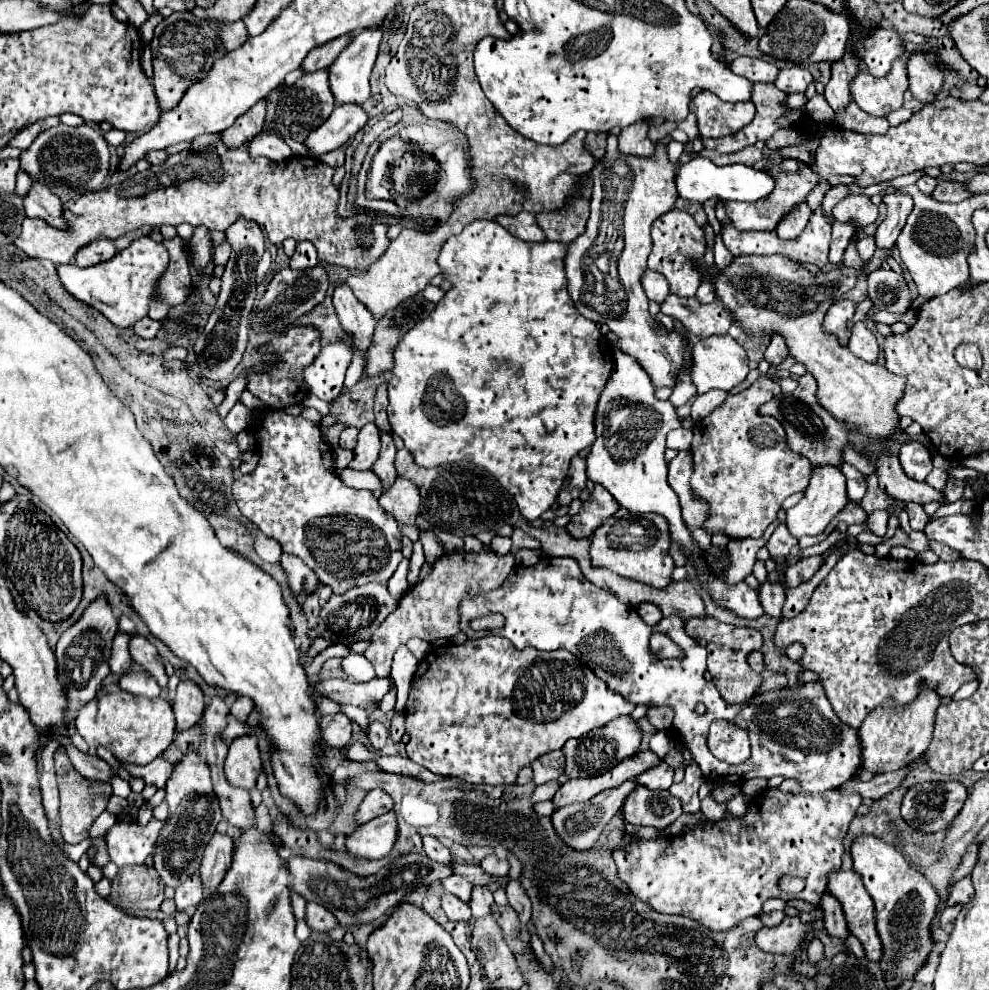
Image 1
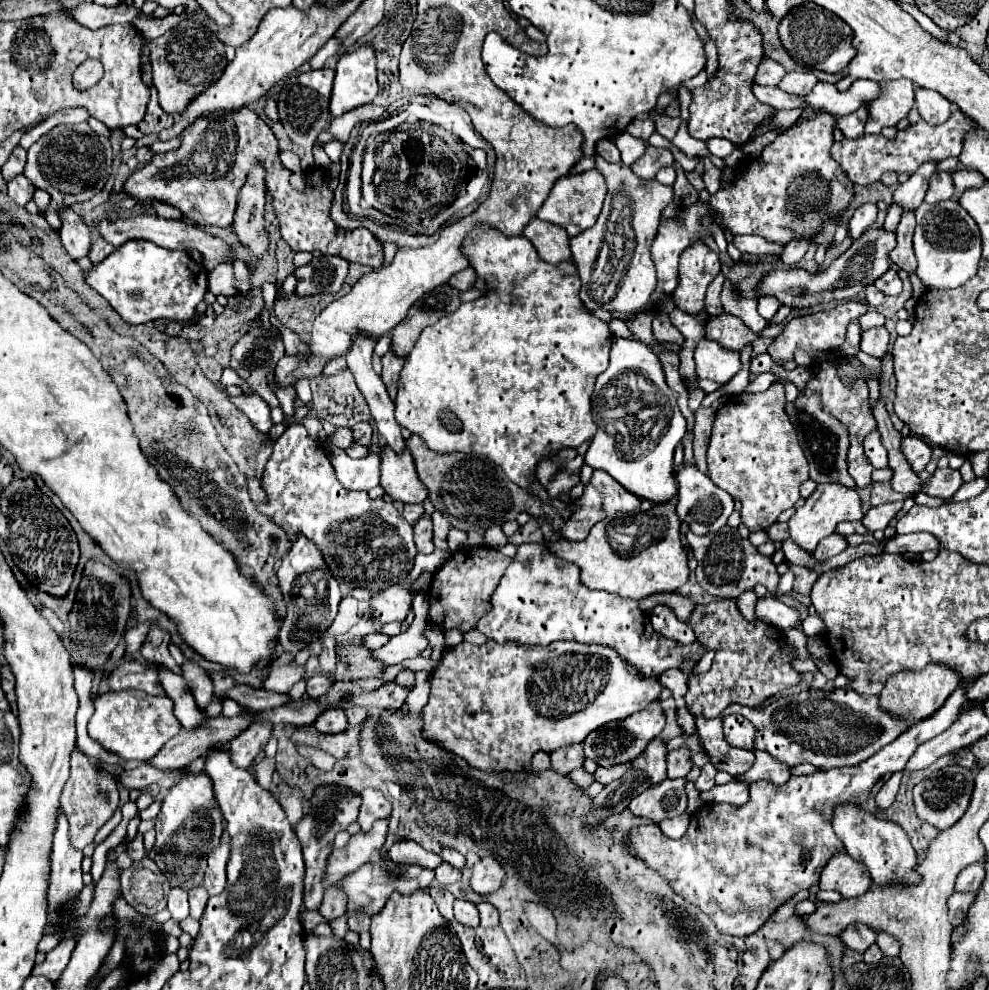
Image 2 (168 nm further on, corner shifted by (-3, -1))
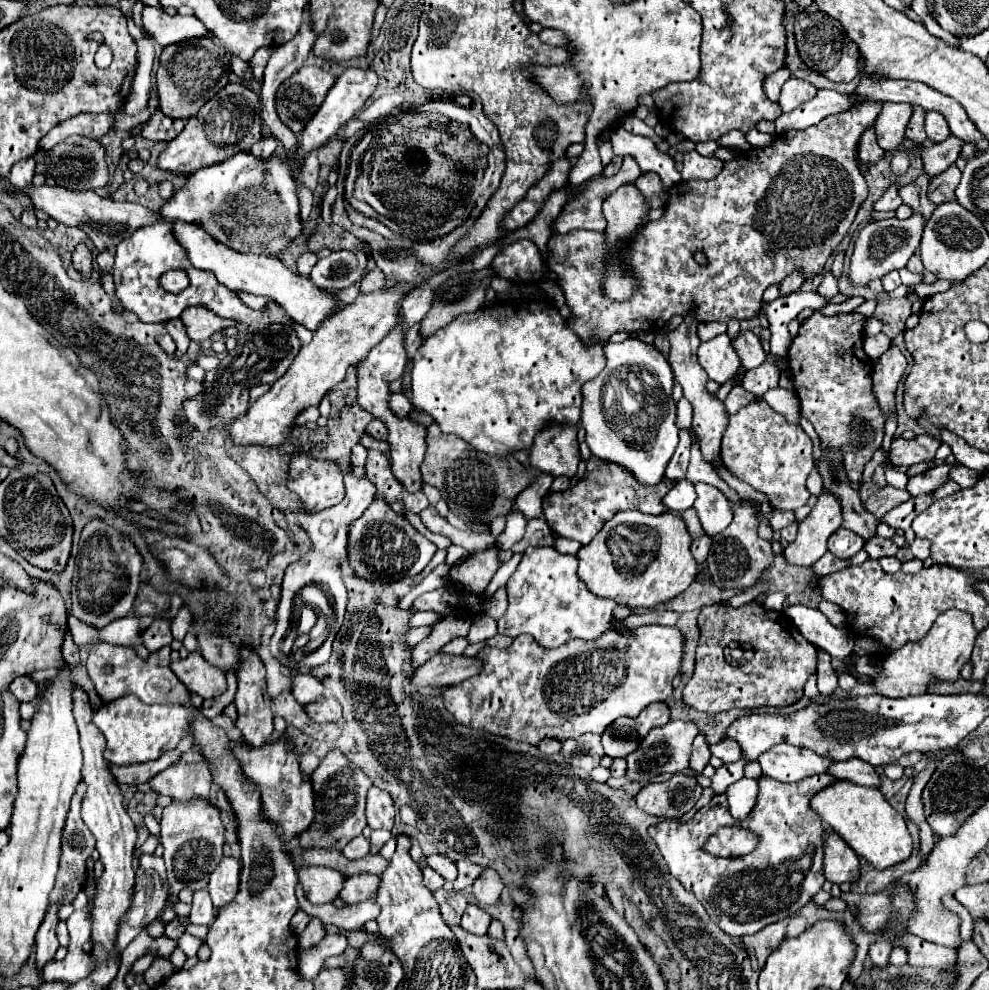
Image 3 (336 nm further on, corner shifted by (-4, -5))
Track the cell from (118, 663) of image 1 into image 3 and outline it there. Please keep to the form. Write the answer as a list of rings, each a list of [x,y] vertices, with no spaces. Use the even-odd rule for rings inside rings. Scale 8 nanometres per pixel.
[[[157,618],[143,634],[143,646],[149,650],[149,652],[157,652],[159,648],[171,644],[171,628],[169,628],[169,618]]]

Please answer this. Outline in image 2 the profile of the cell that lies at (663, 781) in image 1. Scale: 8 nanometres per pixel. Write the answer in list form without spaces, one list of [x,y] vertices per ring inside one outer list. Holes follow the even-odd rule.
[[[676,748],[668,756],[668,778],[686,778],[692,770],[692,758],[688,748]]]

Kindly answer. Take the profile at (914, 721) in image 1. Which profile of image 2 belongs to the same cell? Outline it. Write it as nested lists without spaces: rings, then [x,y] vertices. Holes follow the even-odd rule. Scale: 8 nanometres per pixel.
[[[934,662],[924,670],[902,670],[886,680],[886,686],[882,688],[880,694],[880,704],[892,714],[908,718],[908,724],[914,726],[918,720],[924,720],[930,714],[934,714],[946,702],[950,692],[954,692],[960,686],[960,682],[962,676],[954,668],[934,664]]]

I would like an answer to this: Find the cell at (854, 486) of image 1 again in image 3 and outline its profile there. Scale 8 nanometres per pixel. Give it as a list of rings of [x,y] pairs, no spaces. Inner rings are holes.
[[[815,312],[809,320],[805,320],[799,328],[797,338],[789,346],[789,372],[795,380],[795,394],[801,404],[801,414],[813,424],[815,432],[823,438],[823,446],[839,446],[843,454],[843,464],[851,482],[861,482],[865,464],[873,458],[875,450],[883,442],[883,426],[885,418],[879,414],[879,406],[875,406],[875,398],[871,398],[871,360],[863,352],[863,326],[865,316],[859,312],[839,314],[839,316],[821,316]]]

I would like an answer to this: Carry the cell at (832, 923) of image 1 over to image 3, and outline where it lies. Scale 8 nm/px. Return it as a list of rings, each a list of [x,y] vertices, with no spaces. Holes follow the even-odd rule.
[[[887,940],[873,942],[873,944],[869,946],[869,958],[871,958],[871,962],[873,962],[875,966],[885,966],[891,950],[893,950],[893,946],[891,946],[891,942],[887,942]]]

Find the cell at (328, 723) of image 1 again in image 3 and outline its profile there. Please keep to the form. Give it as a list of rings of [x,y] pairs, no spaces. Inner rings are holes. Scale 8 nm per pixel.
[[[321,696],[317,702],[307,704],[305,712],[309,714],[311,720],[319,722],[319,724],[327,724],[327,722],[337,722],[341,718],[341,704],[335,698],[325,698]]]

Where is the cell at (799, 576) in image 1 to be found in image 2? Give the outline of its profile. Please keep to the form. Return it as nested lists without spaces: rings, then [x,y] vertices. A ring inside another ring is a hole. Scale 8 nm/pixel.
[[[834,532],[834,534],[830,534],[828,538],[824,538],[824,540],[818,544],[818,548],[814,550],[812,556],[814,556],[816,560],[826,560],[826,558],[832,558],[832,556],[840,554],[840,552],[846,550],[846,548],[848,548],[846,536]]]

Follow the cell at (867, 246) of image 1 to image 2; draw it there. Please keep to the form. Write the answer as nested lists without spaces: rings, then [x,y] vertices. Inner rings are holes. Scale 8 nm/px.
[[[890,208],[886,214],[886,220],[884,220],[884,228],[894,230],[898,226],[900,218],[902,218],[902,208]]]

